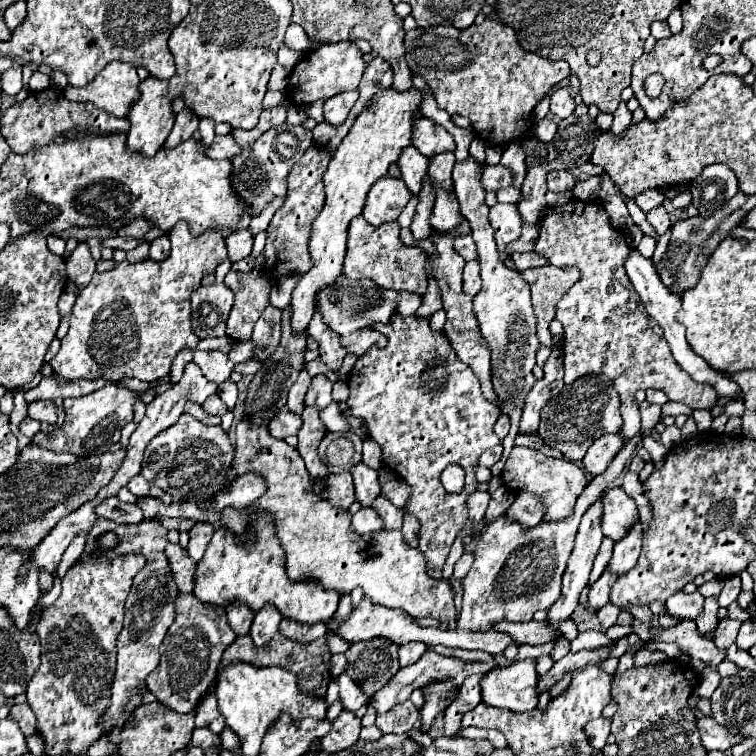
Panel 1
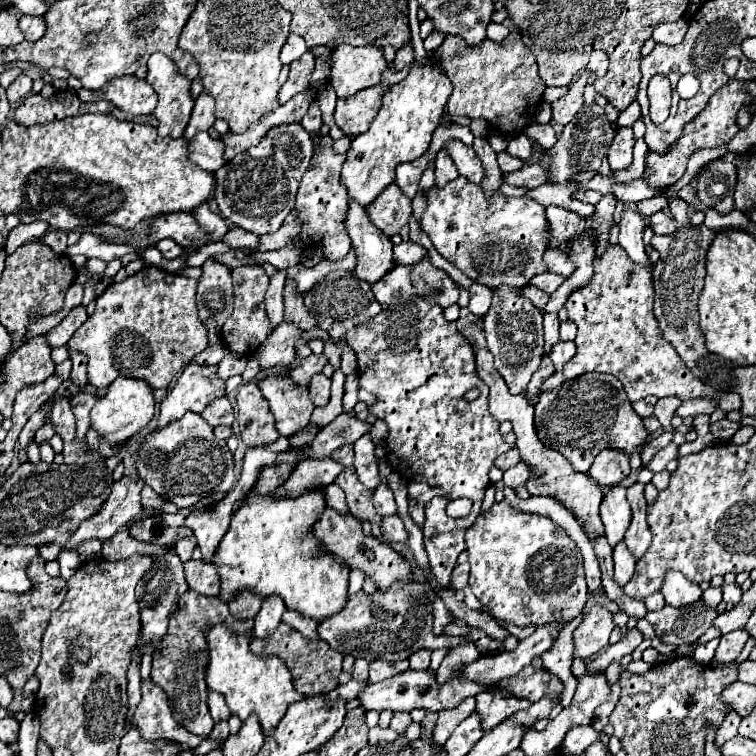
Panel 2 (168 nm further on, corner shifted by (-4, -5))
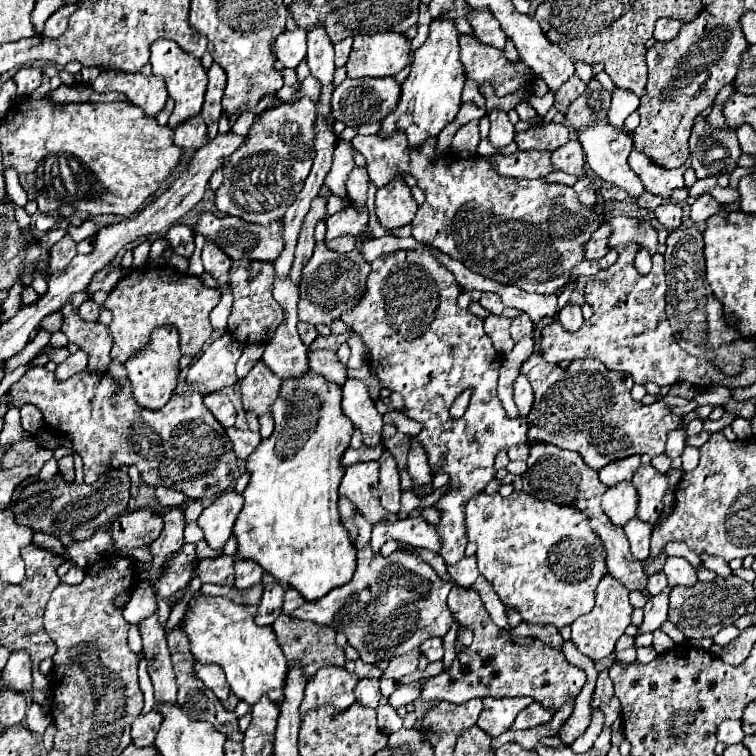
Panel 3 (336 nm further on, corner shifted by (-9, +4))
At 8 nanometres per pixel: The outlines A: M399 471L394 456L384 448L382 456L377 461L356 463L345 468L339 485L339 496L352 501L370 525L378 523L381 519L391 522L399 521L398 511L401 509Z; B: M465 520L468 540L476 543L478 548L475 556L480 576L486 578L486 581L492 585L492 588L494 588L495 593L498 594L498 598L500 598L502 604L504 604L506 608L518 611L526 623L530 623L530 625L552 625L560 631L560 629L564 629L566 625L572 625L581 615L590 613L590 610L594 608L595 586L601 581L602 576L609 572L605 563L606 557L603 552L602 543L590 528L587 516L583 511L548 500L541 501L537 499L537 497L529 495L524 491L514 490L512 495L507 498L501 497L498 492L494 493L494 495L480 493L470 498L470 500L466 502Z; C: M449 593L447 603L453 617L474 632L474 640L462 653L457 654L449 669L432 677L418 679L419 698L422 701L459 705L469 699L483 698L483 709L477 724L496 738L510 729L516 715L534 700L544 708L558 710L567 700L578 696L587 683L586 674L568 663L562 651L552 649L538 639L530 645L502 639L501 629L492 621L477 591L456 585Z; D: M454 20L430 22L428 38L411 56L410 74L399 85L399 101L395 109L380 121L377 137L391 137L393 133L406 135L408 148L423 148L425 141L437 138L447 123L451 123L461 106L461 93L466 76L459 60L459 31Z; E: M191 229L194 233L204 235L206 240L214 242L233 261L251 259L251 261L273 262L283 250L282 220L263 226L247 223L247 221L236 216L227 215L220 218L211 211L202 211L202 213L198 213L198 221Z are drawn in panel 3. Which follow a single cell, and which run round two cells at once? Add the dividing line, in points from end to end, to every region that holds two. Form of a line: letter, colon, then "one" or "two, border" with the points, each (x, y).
A: two, border (377, 459), (379, 464), (378, 499), (387, 510), (397, 514)
B: one
C: two, border (482, 697), (488, 695), (496, 697), (529, 695), (534, 699)
D: one
E: one

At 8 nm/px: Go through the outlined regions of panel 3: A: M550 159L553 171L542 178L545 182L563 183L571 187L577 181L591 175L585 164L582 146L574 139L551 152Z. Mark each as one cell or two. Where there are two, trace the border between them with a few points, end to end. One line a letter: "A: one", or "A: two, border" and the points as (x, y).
A: two, border (553, 171), (562, 170), (568, 172), (573, 174), (578, 180)

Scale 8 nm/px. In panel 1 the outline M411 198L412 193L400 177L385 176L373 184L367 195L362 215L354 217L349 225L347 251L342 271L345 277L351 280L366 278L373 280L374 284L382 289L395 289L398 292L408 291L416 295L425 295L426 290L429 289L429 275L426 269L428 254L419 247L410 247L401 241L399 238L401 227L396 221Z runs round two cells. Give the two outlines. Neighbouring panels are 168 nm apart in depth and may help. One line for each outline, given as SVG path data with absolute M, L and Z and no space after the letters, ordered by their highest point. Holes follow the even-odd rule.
M382 177L369 190L362 217L375 227L396 221L411 198L412 193L400 177Z
M359 215L349 225L347 251L342 274L351 280L370 279L382 289L408 291L416 295L425 295L429 289L429 275L426 269L428 254L419 247L405 245L401 241L399 223L390 221L377 227Z

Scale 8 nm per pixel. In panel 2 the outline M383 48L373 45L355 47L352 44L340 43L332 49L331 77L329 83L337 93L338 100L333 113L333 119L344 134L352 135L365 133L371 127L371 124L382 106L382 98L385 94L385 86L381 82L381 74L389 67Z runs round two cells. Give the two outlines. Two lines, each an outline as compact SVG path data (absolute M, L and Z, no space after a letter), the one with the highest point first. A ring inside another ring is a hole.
M340 43L332 49L331 77L338 98L348 98L364 88L378 86L381 74L389 67L383 48L355 47Z
M379 84L371 88L364 88L348 98L338 98L333 113L333 119L344 134L352 135L365 133L382 106L385 86Z

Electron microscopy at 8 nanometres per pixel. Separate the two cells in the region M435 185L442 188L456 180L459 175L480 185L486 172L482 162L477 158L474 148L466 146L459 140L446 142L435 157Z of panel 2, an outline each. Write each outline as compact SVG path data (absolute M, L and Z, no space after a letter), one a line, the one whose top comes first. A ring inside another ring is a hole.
M456 139L446 142L444 147L449 152L459 175L480 185L486 176L486 172L482 162L477 158L474 148L468 147Z
M445 147L441 148L439 152L437 152L435 157L435 185L438 188L442 188L447 184L447 182L451 182L452 180L456 180L459 177L459 171L452 161L449 152Z

